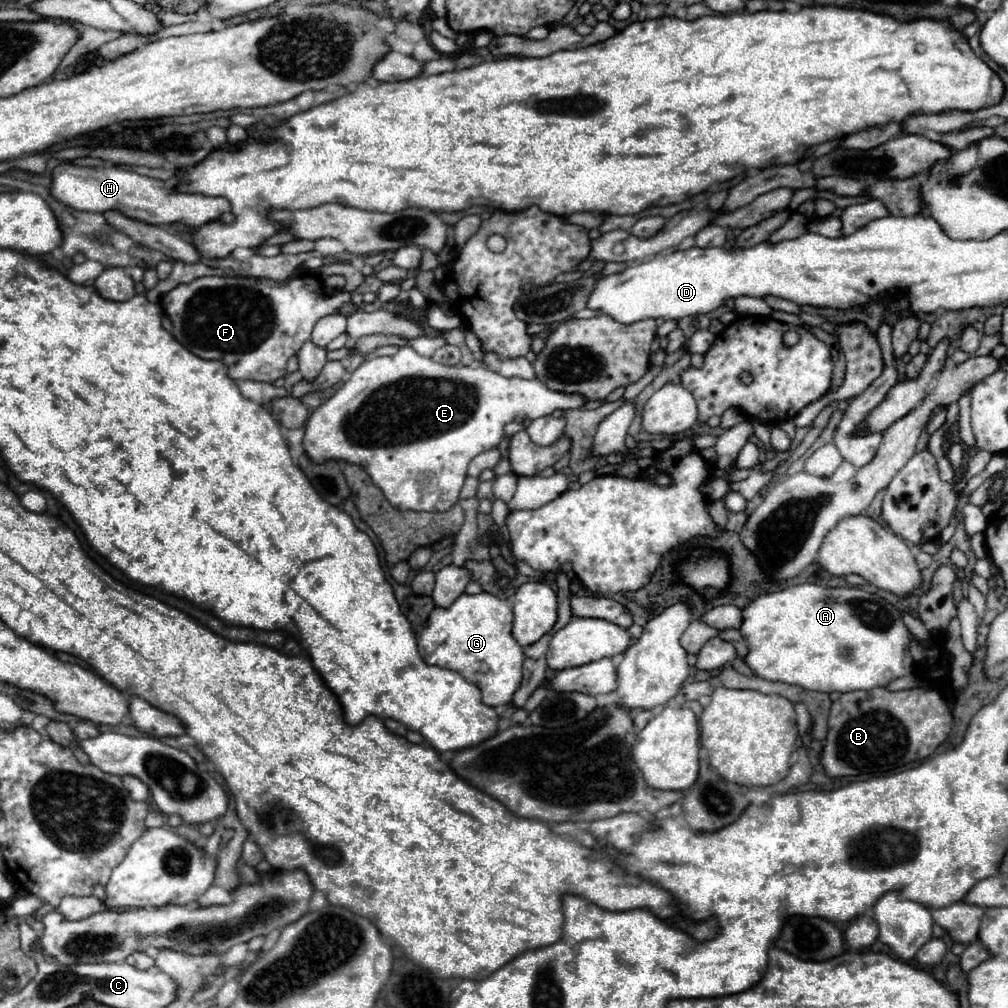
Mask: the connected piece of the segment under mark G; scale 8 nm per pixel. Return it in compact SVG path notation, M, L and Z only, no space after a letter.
M481 592L475 596L461 594L451 608L435 608L423 632L417 638L421 658L431 666L459 672L465 680L479 686L483 704L509 704L521 684L523 650L511 634L513 610L509 600Z

